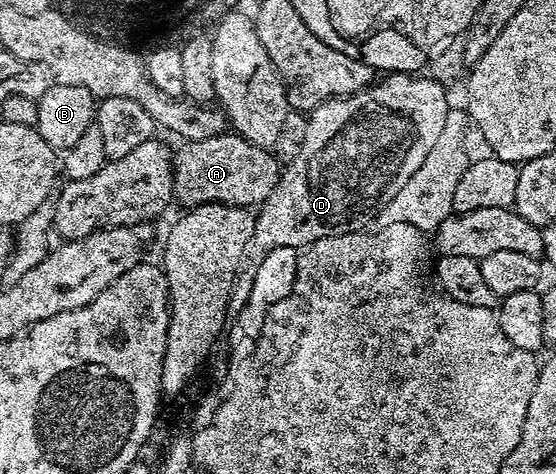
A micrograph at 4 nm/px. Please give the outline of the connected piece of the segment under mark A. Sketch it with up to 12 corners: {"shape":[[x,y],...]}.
{"shape":[[233,132],[183,141],[179,207],[257,208],[280,163]]}

